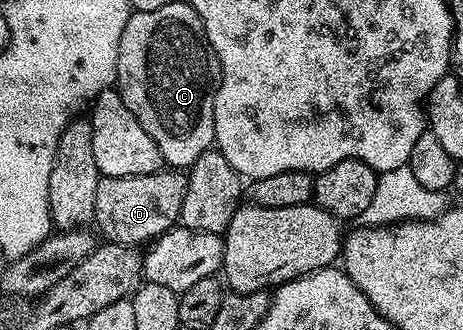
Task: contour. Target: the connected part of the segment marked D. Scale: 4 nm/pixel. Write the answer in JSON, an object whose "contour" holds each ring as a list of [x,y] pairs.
{"contour":[[[164,167],[149,175],[100,176],[94,224],[99,225],[98,232],[103,232],[110,244],[146,246],[168,229],[176,228],[186,190],[186,176],[171,167]]]}

